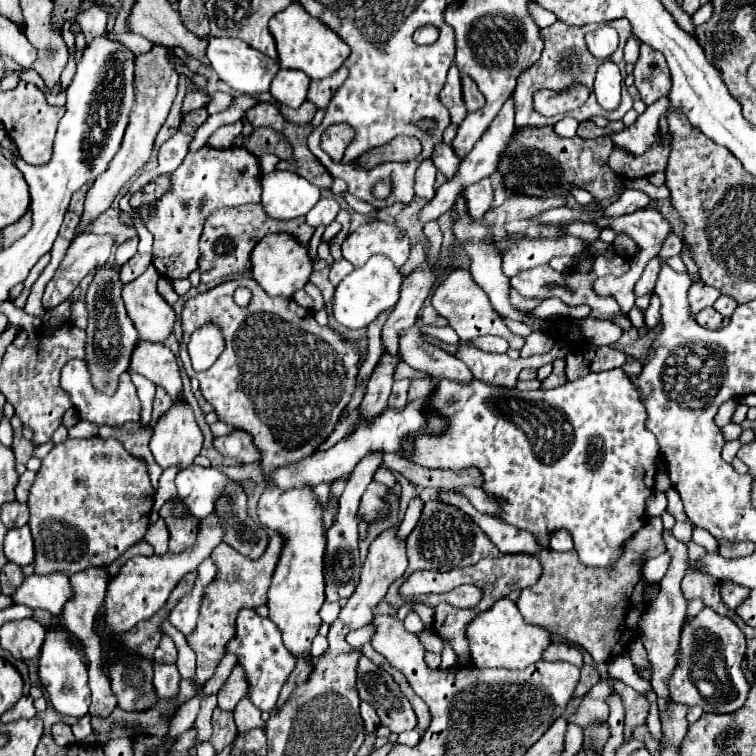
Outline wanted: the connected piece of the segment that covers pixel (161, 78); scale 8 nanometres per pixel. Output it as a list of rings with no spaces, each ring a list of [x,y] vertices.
[[[156,44],[148,54],[136,56],[136,106],[130,114],[130,124],[126,128],[126,134],[124,134],[118,154],[110,162],[110,168],[100,178],[96,178],[96,182],[90,186],[90,190],[86,194],[86,202],[84,202],[84,214],[82,214],[80,224],[74,228],[74,236],[82,234],[90,226],[90,222],[94,222],[102,212],[106,212],[110,208],[112,200],[116,198],[116,194],[148,162],[152,148],[154,148],[154,138],[156,138],[160,126],[164,124],[168,110],[176,98],[176,84],[178,84],[178,74],[170,62],[168,48]]]

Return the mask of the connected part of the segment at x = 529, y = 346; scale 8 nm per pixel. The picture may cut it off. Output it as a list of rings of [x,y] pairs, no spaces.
[[[532,332],[526,339],[524,346],[520,350],[520,357],[528,358],[536,354],[549,352],[554,345],[552,338],[546,337],[540,332]]]

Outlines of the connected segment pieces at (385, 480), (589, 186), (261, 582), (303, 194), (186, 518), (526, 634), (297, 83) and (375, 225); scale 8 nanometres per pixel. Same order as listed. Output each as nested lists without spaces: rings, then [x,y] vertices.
[[[383,468],[376,470],[373,479],[377,482],[385,484],[390,489],[393,489],[397,483],[397,479],[394,477],[394,475],[390,471]]]
[[[552,126],[542,128],[516,128],[512,140],[500,156],[498,172],[502,176],[504,188],[508,192],[550,198],[550,196],[568,196],[572,186],[590,192],[596,200],[614,196],[622,192],[620,178],[608,166],[608,156],[612,152],[612,140],[608,136],[596,140],[562,138],[556,136]]]
[[[274,534],[270,538],[270,544],[268,544],[266,552],[260,558],[256,558],[256,560],[242,556],[240,552],[232,550],[224,542],[222,542],[222,546],[216,546],[216,550],[214,550],[214,564],[218,568],[218,574],[212,580],[212,584],[208,584],[206,590],[204,590],[202,604],[200,604],[200,614],[198,614],[198,624],[196,624],[194,632],[186,636],[188,646],[198,656],[196,674],[192,678],[180,682],[180,690],[178,690],[178,694],[174,698],[160,700],[160,704],[156,704],[154,708],[150,708],[146,712],[124,712],[122,708],[116,708],[108,718],[92,718],[94,734],[108,734],[114,724],[126,726],[128,722],[138,722],[138,728],[144,734],[150,734],[150,736],[164,736],[168,732],[170,720],[178,712],[178,708],[182,704],[186,704],[188,700],[192,700],[196,696],[198,688],[202,688],[214,676],[216,666],[220,664],[220,660],[226,654],[226,644],[236,634],[236,616],[238,616],[238,612],[242,608],[258,608],[258,606],[266,604],[266,592],[270,588],[270,578],[272,578],[274,568],[278,564],[280,546],[282,546],[282,538],[278,534]]]
[[[274,170],[260,176],[262,206],[270,218],[290,220],[308,214],[322,192],[294,172]]]
[[[174,500],[164,502],[164,506],[160,508],[160,516],[166,520],[170,530],[169,551],[180,554],[184,548],[194,546],[200,522],[188,510],[184,510],[182,518],[174,516],[174,506],[176,506]]]
[[[502,598],[486,614],[476,616],[476,622],[468,626],[468,640],[472,646],[472,660],[478,668],[524,670],[542,660],[542,652],[550,646],[552,634],[540,626],[528,624],[518,612],[518,606],[510,598]]]
[[[280,70],[272,80],[270,94],[290,108],[298,108],[306,100],[310,78],[300,70]]]
[[[372,220],[348,234],[342,244],[342,254],[356,268],[374,254],[384,254],[392,258],[394,266],[400,268],[410,256],[410,240],[396,228],[396,224]]]

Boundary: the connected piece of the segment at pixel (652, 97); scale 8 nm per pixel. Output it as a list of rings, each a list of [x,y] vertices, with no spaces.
[[[640,44],[640,58],[634,66],[634,86],[640,92],[640,100],[648,106],[666,96],[672,86],[666,58],[646,44]]]

